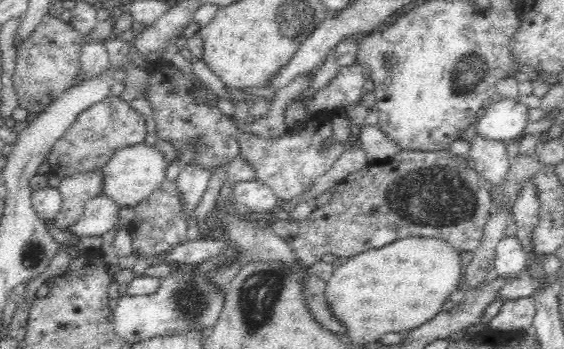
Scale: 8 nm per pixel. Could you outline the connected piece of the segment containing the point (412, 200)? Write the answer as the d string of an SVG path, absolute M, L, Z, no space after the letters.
M402 149L392 158L380 162L369 161L364 168L348 174L337 189L324 198L322 206L314 209L305 220L278 220L271 227L288 244L297 259L309 268L326 255L345 261L410 236L446 240L459 254L473 254L479 248L491 209L490 183L474 169L467 168L460 156L450 153L448 149L428 152Z

